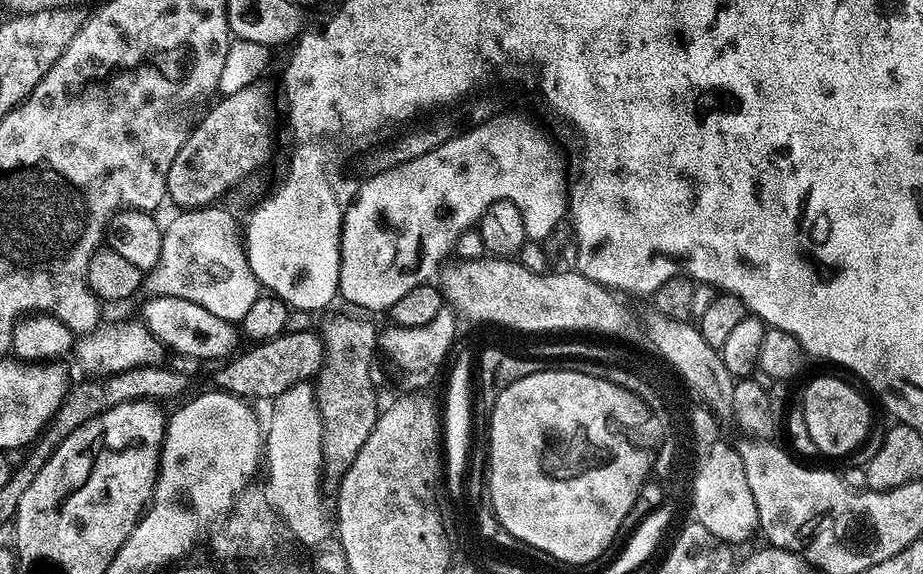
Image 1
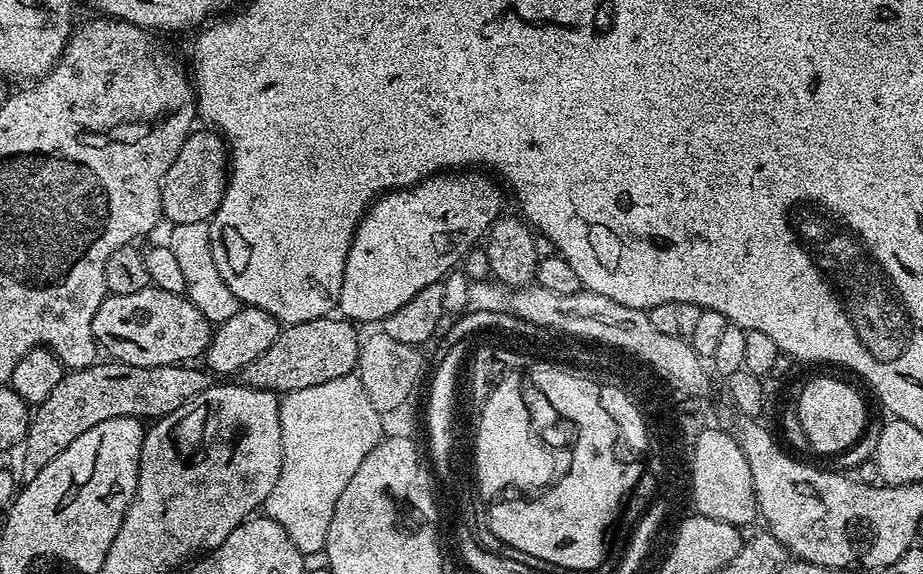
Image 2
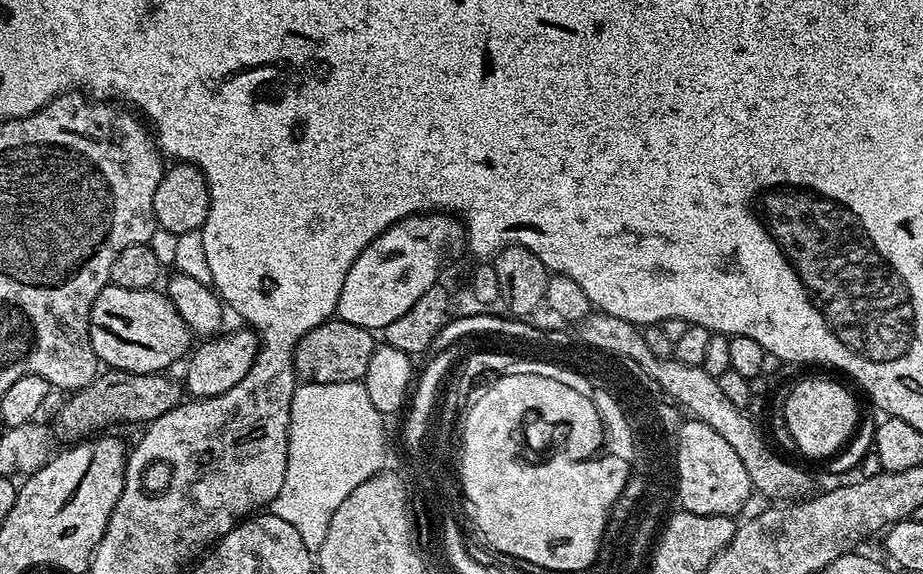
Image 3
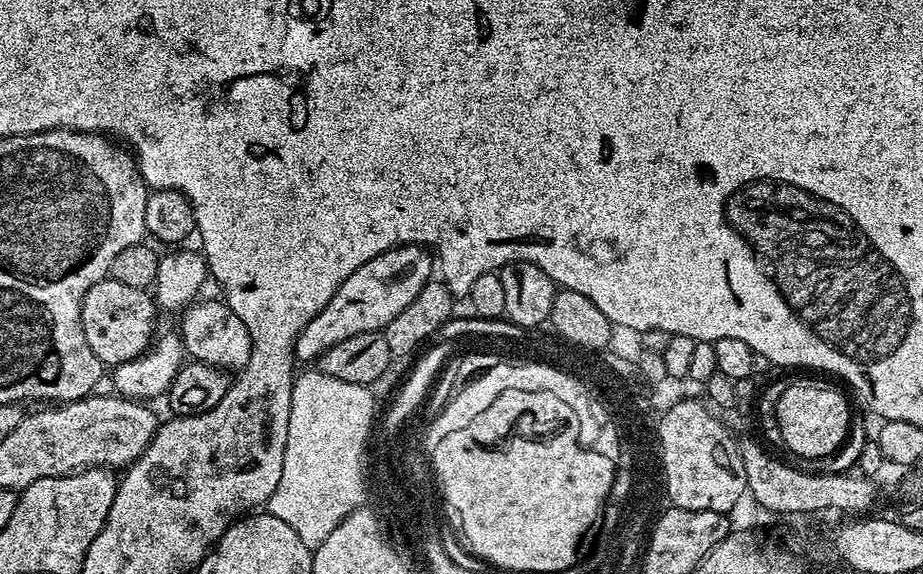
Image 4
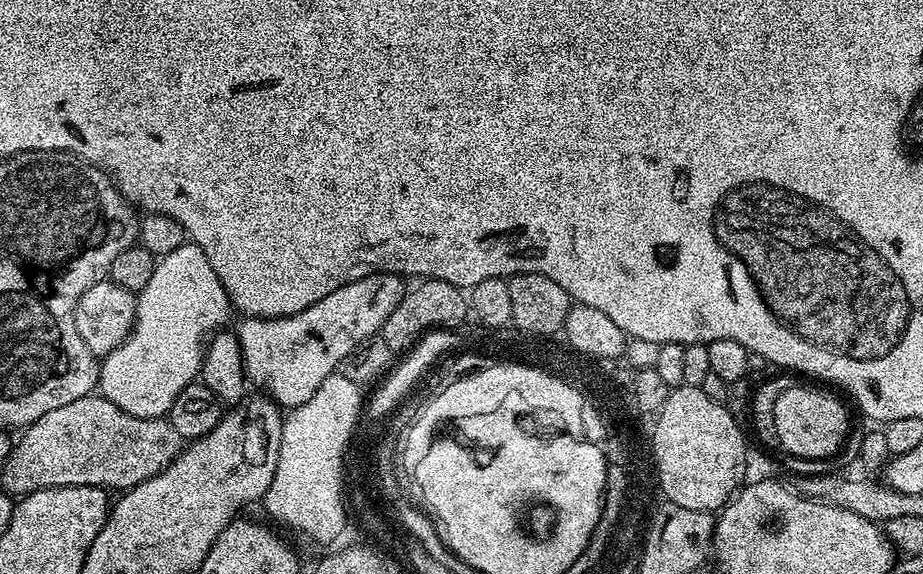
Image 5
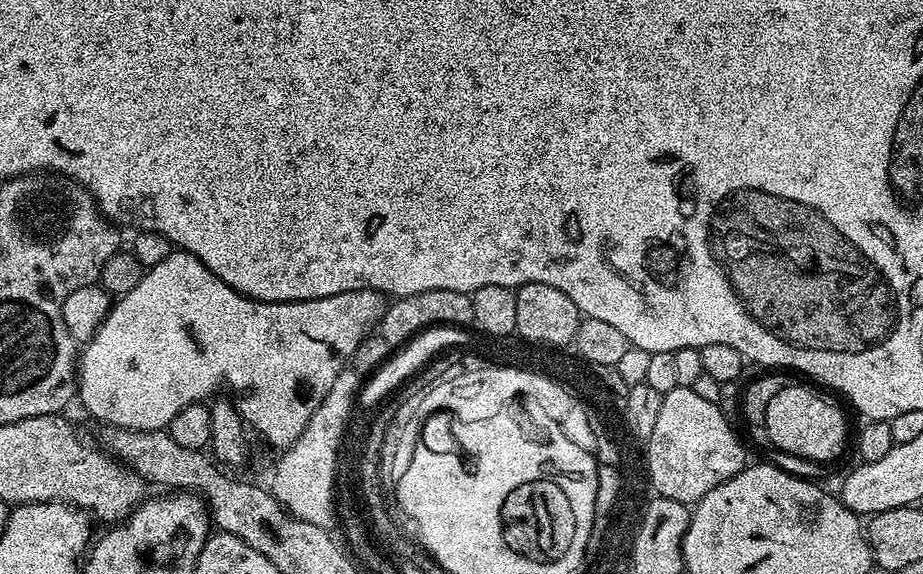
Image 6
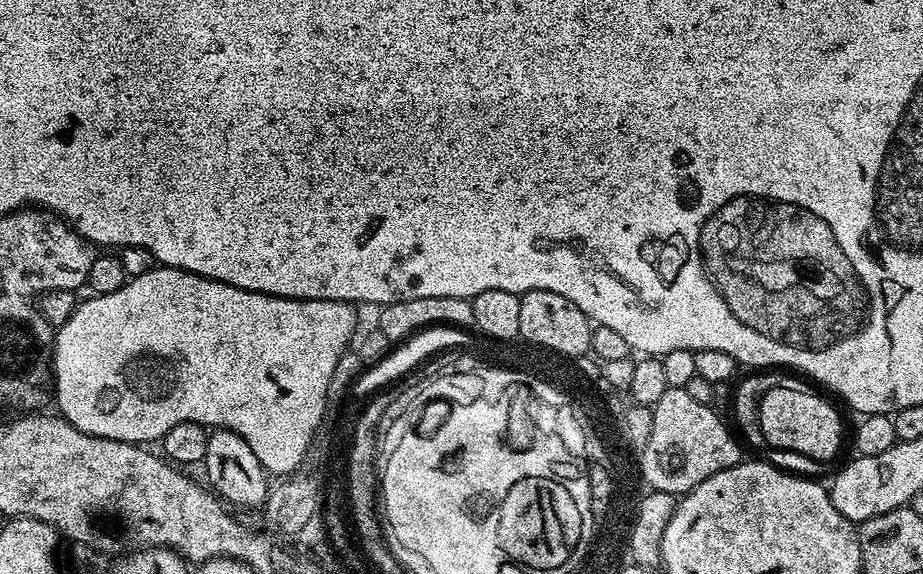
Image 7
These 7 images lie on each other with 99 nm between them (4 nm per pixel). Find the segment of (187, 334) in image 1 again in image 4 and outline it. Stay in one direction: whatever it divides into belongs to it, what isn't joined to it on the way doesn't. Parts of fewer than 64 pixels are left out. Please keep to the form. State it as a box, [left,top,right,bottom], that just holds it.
[82,278,158,364]

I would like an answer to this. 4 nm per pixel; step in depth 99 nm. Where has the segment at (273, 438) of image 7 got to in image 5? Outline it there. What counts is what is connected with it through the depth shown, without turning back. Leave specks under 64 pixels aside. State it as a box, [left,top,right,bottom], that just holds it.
[99,242,406,418]

